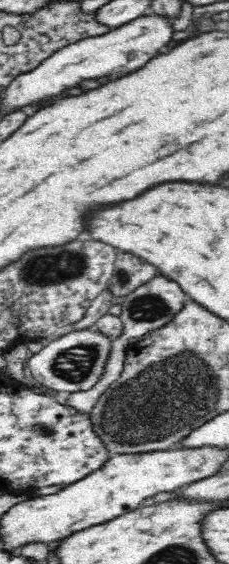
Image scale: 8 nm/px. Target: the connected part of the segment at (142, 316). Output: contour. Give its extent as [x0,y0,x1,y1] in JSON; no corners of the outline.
[113,275,192,351]

